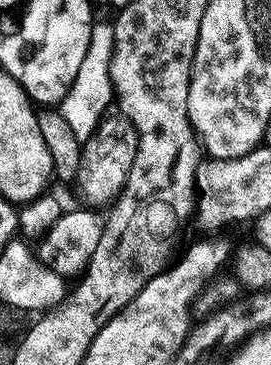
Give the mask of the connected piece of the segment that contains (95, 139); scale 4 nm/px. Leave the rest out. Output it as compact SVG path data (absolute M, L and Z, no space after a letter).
M110 113L103 118L81 147L82 156L78 159L78 191L90 202L87 204L91 208L105 208L113 204L122 192L128 177L128 169L132 169L132 161L136 161L138 134L124 116L120 113Z

